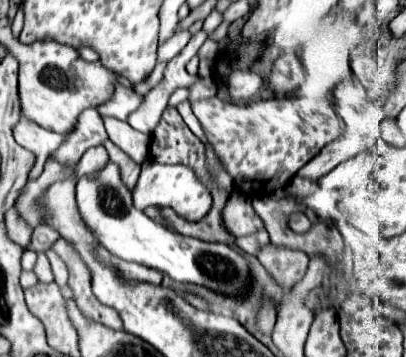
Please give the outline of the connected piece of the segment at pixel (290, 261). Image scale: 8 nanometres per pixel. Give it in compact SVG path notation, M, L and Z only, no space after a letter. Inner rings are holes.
M274 244L262 246L256 258L262 260L262 266L268 270L270 276L274 276L274 280L280 286L294 286L296 282L300 282L310 262L306 252L286 246L274 246ZM294 260L298 260L298 266Z

